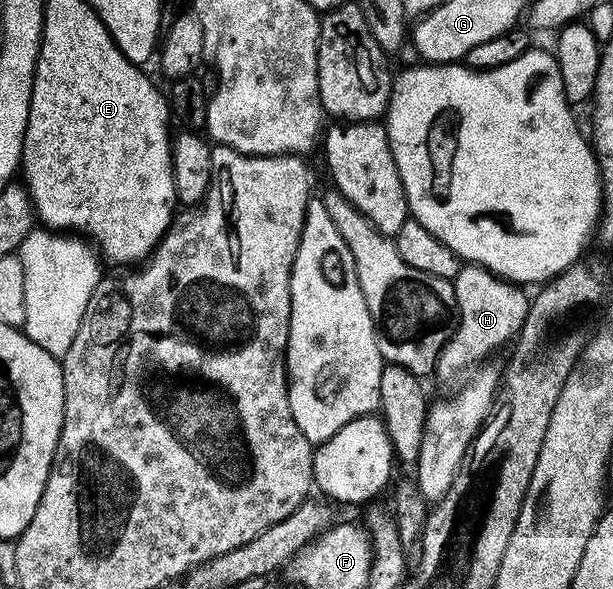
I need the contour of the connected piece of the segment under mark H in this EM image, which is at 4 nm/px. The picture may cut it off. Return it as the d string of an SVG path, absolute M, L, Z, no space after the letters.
M462 264L451 282L457 300L457 318L453 334L442 344L437 355L435 376L441 381L455 380L464 369L480 366L486 360L484 357L495 352L500 345L508 346L520 333L531 300L522 286L496 277L482 265Z

